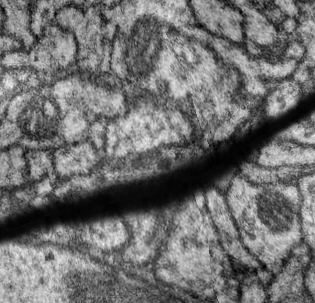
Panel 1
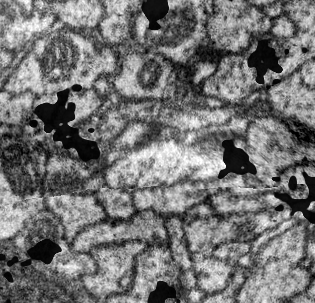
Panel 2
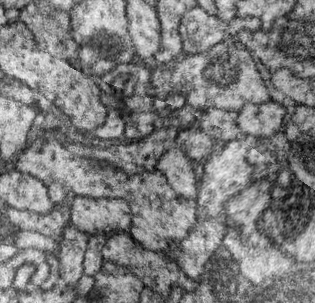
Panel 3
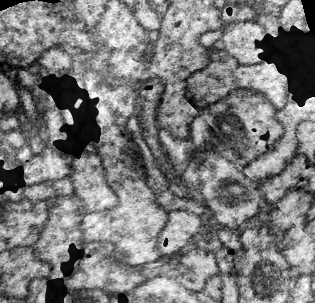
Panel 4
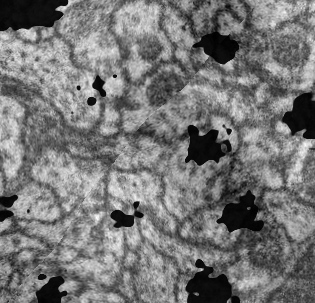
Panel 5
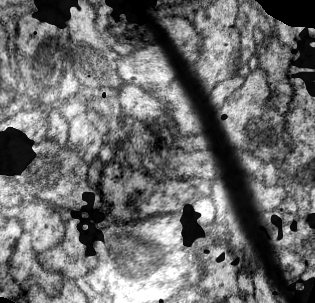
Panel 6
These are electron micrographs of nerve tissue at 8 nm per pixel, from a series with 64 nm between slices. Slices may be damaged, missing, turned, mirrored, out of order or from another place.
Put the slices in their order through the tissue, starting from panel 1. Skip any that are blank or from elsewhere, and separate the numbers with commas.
1, 6, 2, 4, 3, 5

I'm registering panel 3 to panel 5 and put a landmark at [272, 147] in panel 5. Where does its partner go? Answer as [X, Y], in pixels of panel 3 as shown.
[243, 188]

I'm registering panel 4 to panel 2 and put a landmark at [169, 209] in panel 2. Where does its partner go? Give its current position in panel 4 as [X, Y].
[85, 182]

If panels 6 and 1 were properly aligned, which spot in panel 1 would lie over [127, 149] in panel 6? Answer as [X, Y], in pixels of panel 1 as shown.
[124, 165]

